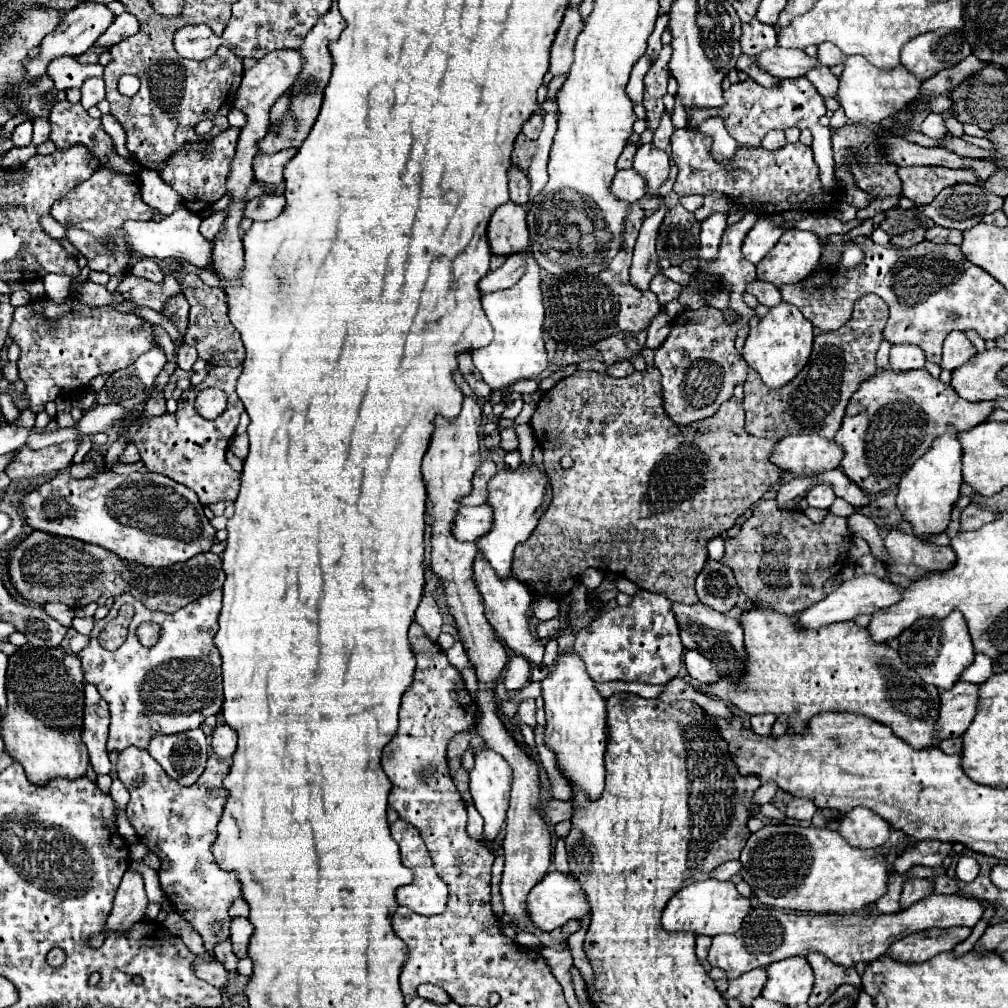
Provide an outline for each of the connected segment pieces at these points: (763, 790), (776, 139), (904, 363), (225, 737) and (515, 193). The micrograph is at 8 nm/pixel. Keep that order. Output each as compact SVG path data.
M766 782L766 784L762 784L758 790L756 790L756 794L754 794L754 798L756 798L756 804L760 806L760 804L766 804L766 802L770 802L772 798L774 798L774 794L776 794L776 784L774 782Z
M772 130L762 140L762 148L766 148L766 150L778 150L784 144L786 144L786 138L784 138L784 132L782 130Z
M894 344L890 350L890 366L894 370L924 368L926 354L916 344Z
M226 724L216 726L212 734L212 750L218 754L218 758L232 762L232 756L236 752L236 732Z
M514 162L508 168L508 184L510 184L510 200L516 204L528 202L528 178L526 172L520 170Z

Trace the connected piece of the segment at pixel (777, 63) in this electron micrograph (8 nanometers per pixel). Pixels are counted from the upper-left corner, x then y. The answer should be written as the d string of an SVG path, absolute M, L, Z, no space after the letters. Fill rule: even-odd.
M780 46L756 54L754 60L764 72L776 78L800 78L806 74L808 68L820 64L816 58L806 56L802 50L790 50Z

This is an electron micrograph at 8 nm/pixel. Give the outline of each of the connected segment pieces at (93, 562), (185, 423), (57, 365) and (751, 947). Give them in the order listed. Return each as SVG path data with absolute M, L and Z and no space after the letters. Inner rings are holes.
M38 530L14 548L8 572L16 590L26 600L40 606L48 602L62 602L70 608L84 608L86 604L96 602L100 596L118 598L120 594L132 594L146 608L164 612L176 612L188 606L196 598L222 588L226 580L222 558L214 552L196 554L188 562L180 562L164 570L142 564L128 568L128 562L124 562L124 558L118 558L114 552L108 552L96 544L88 544L76 538L52 536Z
M242 366L234 368L214 368L208 372L208 378L182 392L182 398L178 400L178 410L176 414L164 414L160 418L150 418L144 422L140 428L140 434L136 434L134 444L140 450L140 456L150 472L160 472L170 476L172 480L188 486L198 494L200 504L214 504L214 502L234 502L238 496L238 486L240 486L240 472L232 470L226 464L226 450L228 442L234 436L234 430L238 426L240 414L244 412L242 400L236 394L236 382L238 376L242 374ZM204 388L220 388L228 396L228 406L224 414L220 414L214 420L202 418L196 408L196 396Z
M68 296L62 304L52 302L50 298L36 298L24 306L18 306L14 310L14 322L10 326L10 338L20 346L20 360L18 370L20 378L26 384L26 398L28 408L34 414L44 412L44 404L48 400L56 400L60 396L76 394L80 388L88 388L90 380L104 372L116 372L126 366L130 366L140 354L146 350L158 346L154 340L154 324L138 318L136 314L124 314L118 312L112 306L100 306L92 308L84 302L80 302L76 296Z
M932 894L916 904L912 904L906 910L900 910L896 914L886 914L886 916L860 916L860 914L792 914L788 910L778 910L778 908L754 908L742 922L742 928L736 934L720 934L712 938L712 946L708 952L708 962L710 966L718 966L728 974L728 980L738 978L740 974L754 970L758 966L768 966L772 962L790 958L790 956L806 956L810 952L820 952L826 958L830 958L834 964L840 966L856 966L858 962L872 962L884 954L884 950L896 942L896 938L904 938L904 934L928 930L928 928L952 928L952 926L968 926L974 928L976 922L982 918L982 904L976 902L974 898L960 898L960 896L938 896Z

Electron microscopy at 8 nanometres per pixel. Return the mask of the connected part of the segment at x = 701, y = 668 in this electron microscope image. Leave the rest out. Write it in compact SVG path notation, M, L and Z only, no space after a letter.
M686 650L684 664L686 664L688 674L702 684L712 684L720 680L720 674L716 674L716 668L712 666L712 662L708 662L708 658L704 658L696 650Z

